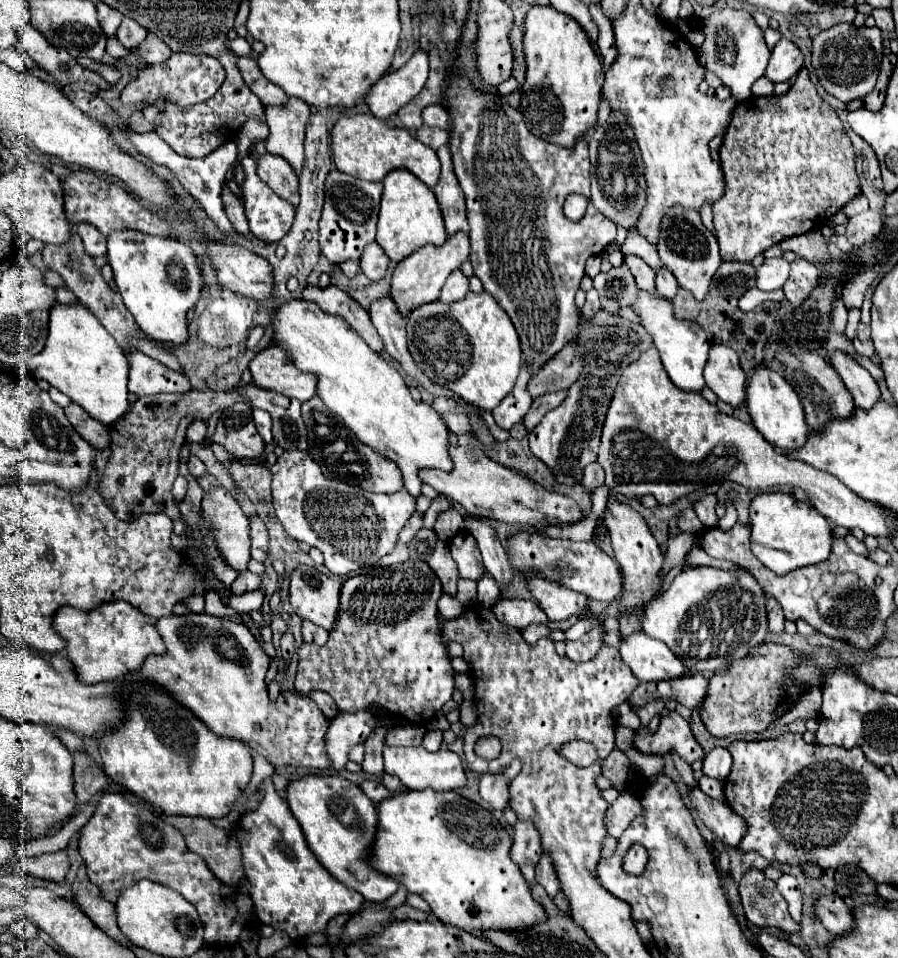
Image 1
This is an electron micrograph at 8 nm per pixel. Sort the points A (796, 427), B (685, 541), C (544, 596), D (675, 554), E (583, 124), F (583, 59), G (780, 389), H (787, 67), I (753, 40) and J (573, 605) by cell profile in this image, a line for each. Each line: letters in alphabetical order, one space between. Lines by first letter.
A G
B D
C J
E F
H
I

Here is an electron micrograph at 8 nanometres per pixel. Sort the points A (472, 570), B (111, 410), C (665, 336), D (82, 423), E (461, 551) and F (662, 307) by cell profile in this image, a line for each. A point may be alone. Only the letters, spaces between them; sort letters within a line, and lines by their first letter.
A E
B
C F
D

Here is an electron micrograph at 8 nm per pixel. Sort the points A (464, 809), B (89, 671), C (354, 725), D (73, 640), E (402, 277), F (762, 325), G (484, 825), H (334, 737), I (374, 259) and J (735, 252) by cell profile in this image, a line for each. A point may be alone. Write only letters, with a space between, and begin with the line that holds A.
A G
B D
C H
E
F
I
J

